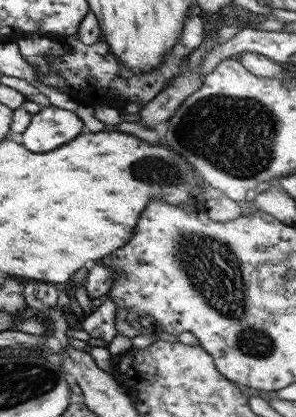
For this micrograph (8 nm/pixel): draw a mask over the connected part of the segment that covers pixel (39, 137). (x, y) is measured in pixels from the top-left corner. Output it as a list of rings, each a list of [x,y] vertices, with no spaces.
[[[49,104],[49,106],[43,106],[41,111],[32,115],[30,124],[22,133],[21,144],[25,145],[33,153],[50,152],[65,146],[69,140],[78,138],[84,131],[85,122],[77,112],[65,108],[57,108],[57,106]]]

